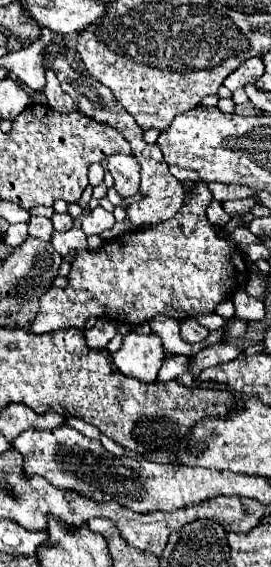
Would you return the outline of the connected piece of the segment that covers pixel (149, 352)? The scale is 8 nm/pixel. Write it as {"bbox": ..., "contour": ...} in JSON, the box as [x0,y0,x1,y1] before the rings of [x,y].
{"bbox":[112,332,164,382],"contour":[[[130,332],[124,336],[122,346],[112,354],[116,368],[130,378],[140,382],[154,382],[164,360],[164,346],[154,334],[136,334]]]}

